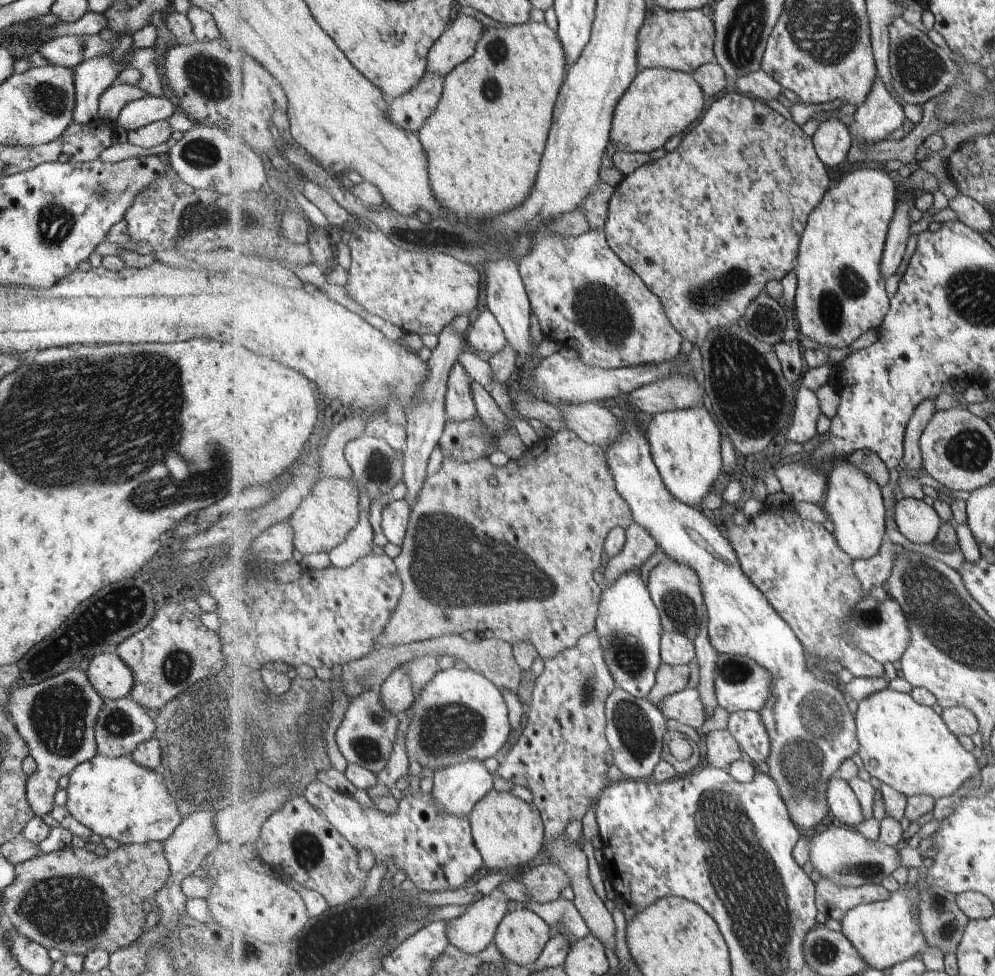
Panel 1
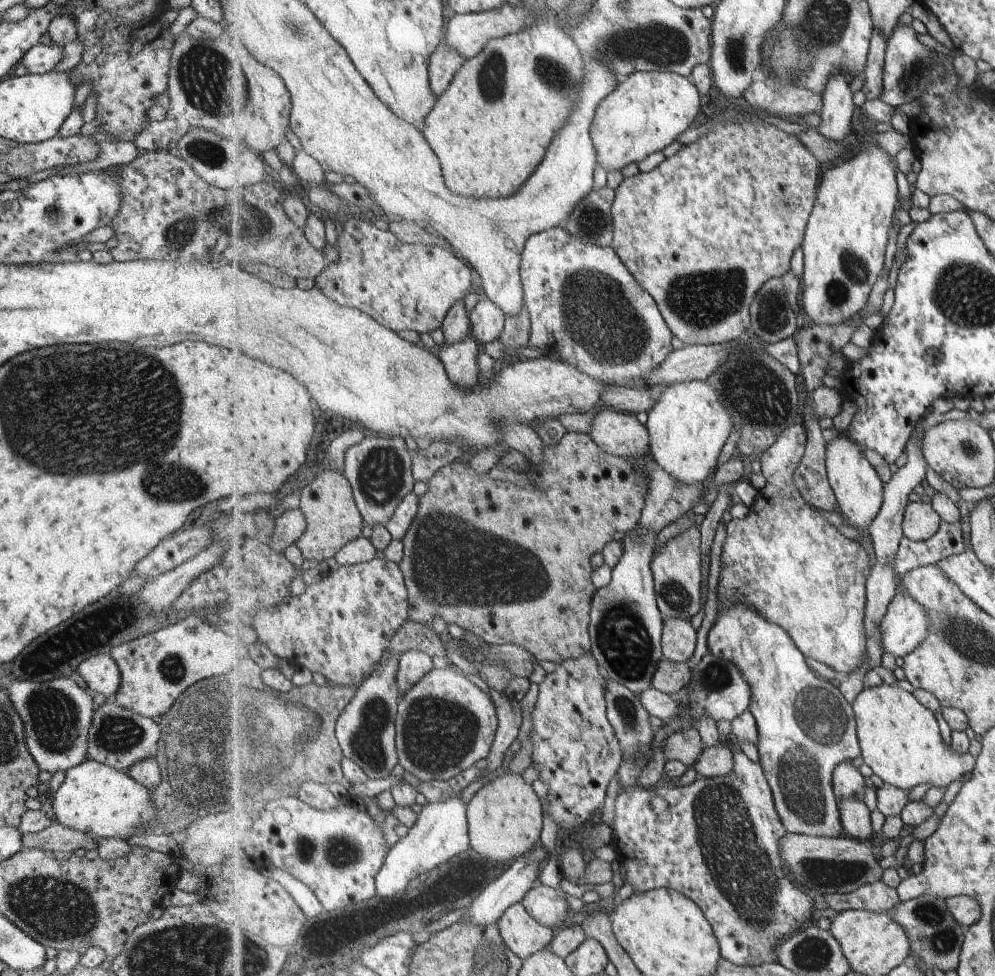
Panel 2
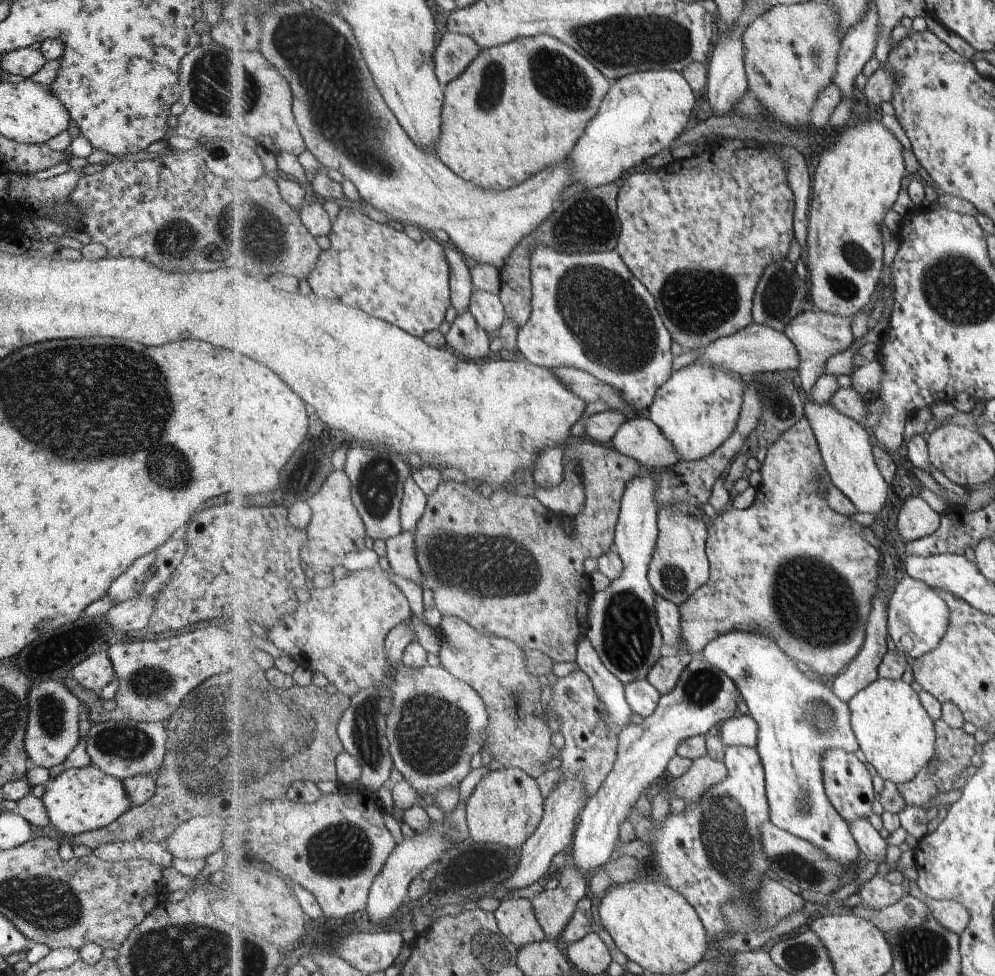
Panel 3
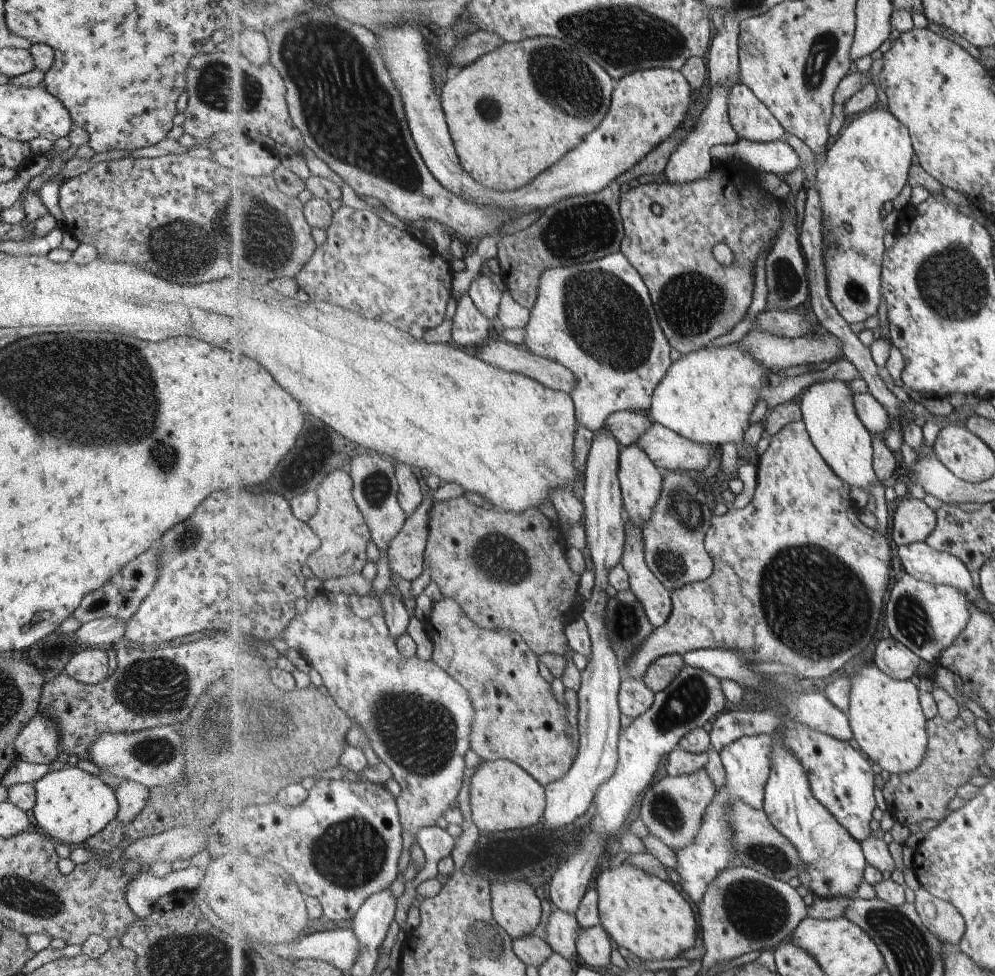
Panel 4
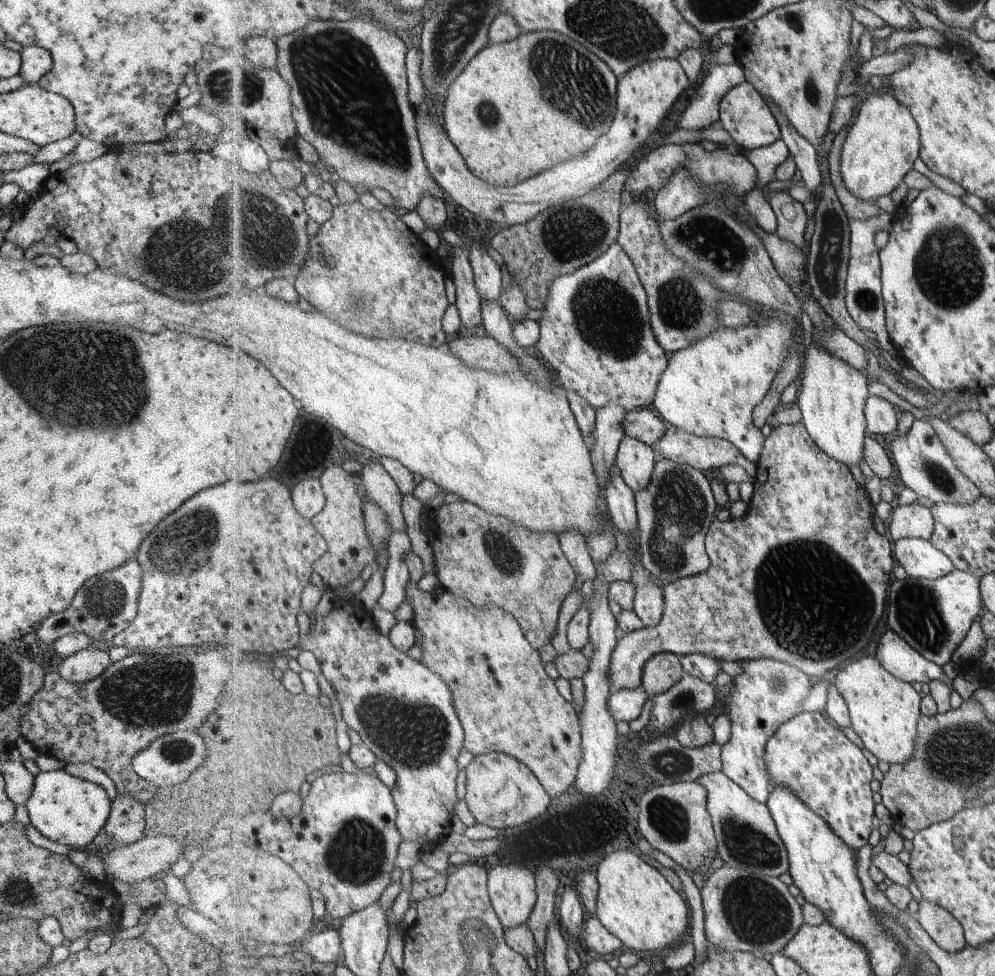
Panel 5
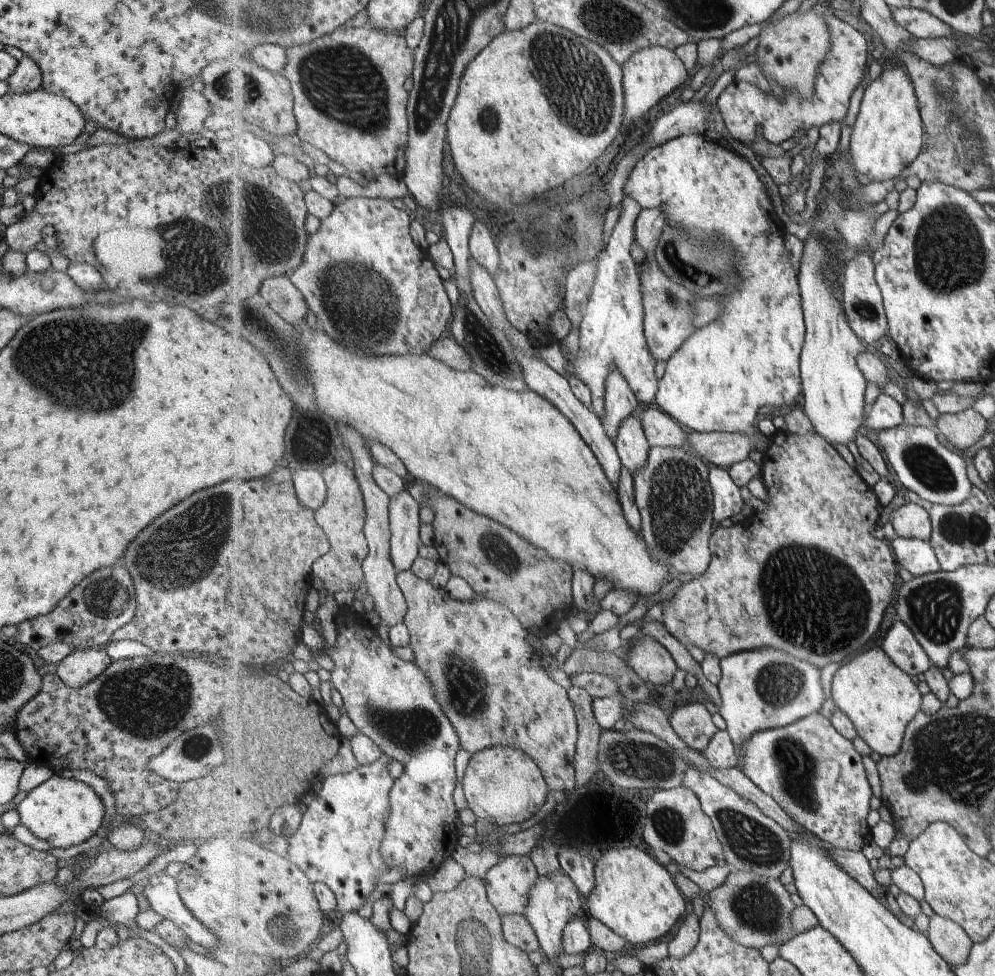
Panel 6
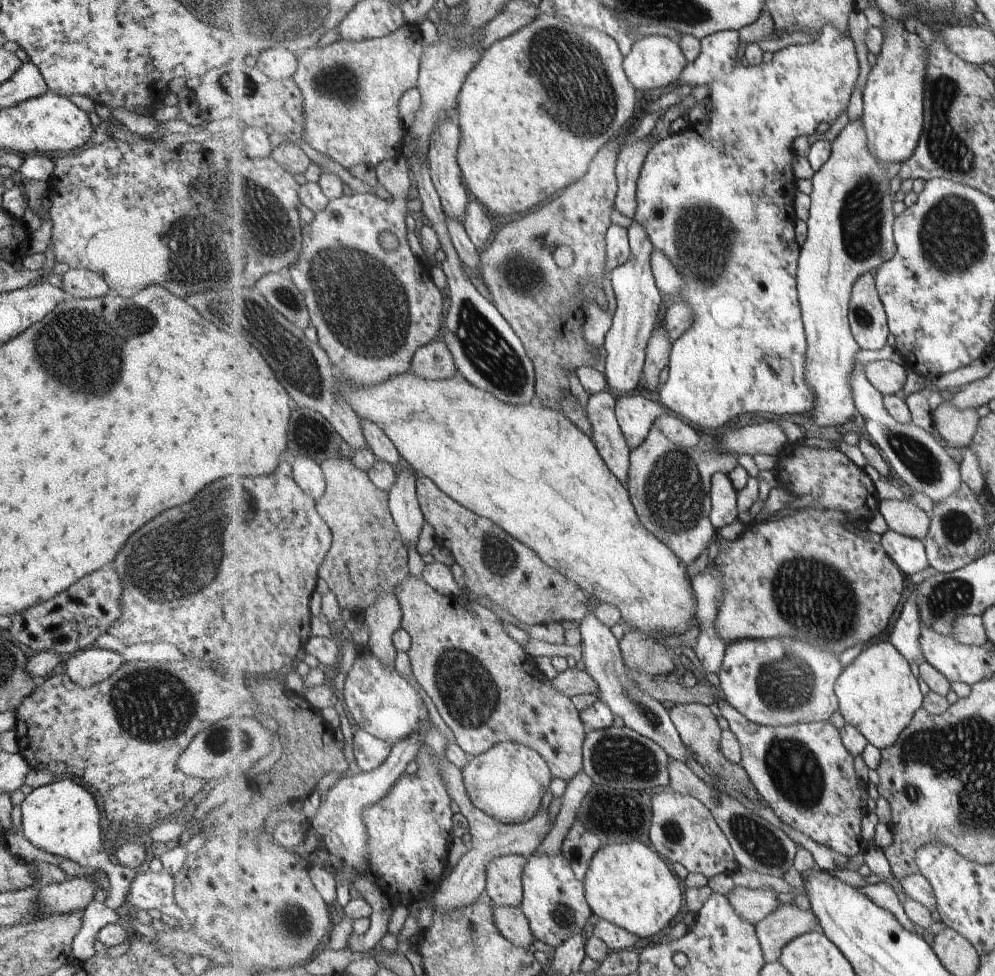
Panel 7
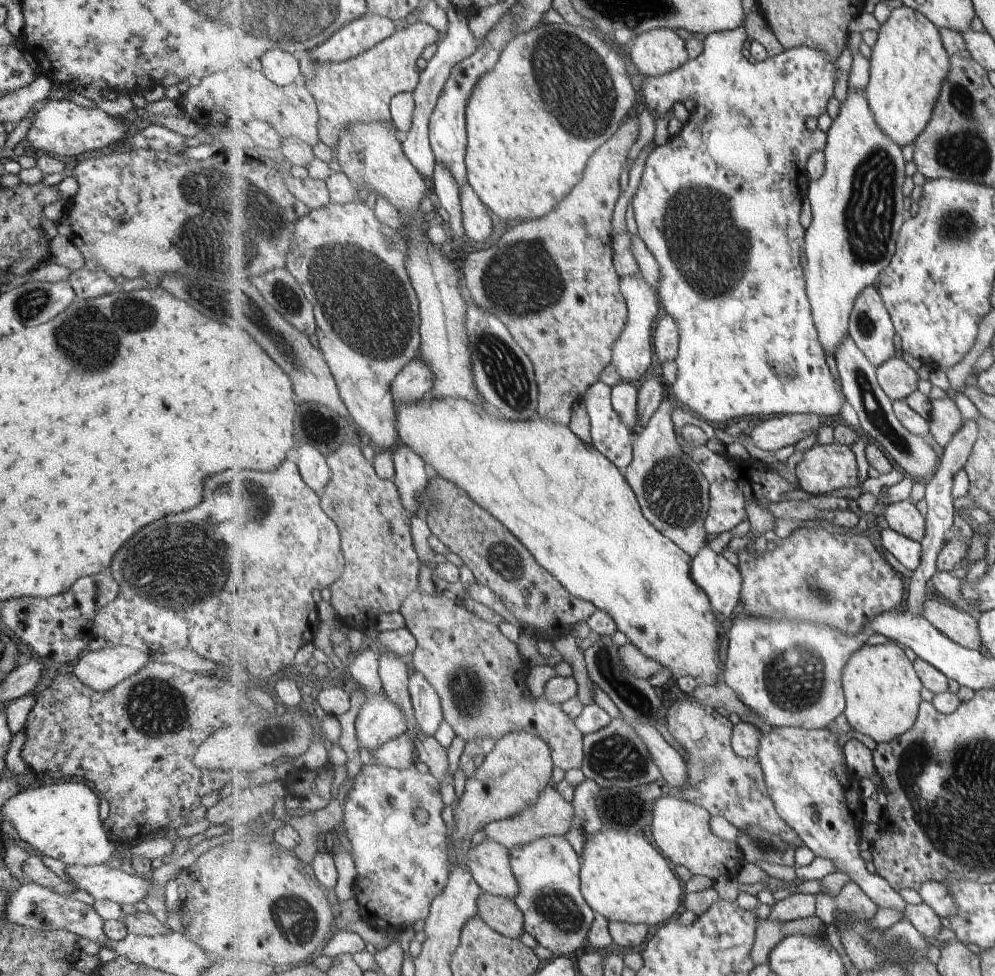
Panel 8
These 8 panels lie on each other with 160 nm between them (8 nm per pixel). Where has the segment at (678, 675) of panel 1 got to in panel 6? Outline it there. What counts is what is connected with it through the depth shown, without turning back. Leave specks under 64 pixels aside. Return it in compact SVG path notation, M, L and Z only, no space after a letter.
M643 634L631 642L634 642L628 650L627 662L632 669L651 686L665 686L671 683L673 676L677 674L677 662L669 654L669 650L660 644L657 639Z

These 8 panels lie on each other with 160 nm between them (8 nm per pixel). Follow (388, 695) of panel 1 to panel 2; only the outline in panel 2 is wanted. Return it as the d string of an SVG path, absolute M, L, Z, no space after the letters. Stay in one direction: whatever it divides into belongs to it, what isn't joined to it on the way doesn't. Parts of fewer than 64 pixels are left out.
M415 648L403 653L398 672L398 687L401 698L433 669L433 658L429 652Z

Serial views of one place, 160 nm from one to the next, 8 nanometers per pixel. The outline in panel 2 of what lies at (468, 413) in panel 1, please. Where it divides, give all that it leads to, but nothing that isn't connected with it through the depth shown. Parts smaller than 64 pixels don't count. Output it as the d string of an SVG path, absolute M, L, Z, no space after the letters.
M471 330L461 342L441 344L438 355L445 363L450 378L466 389L472 389L479 384L479 344Z

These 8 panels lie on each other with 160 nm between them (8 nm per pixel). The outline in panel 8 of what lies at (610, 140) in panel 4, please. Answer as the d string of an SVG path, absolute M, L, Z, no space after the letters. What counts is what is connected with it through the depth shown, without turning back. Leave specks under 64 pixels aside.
M670 28L641 33L627 52L639 73L647 76L670 73L691 59L687 42Z

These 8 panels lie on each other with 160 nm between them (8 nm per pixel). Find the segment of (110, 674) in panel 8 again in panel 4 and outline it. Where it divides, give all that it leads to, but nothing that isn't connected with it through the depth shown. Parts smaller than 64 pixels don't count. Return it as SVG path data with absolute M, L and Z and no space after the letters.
M97 648L81 650L69 659L63 671L81 684L97 684L110 673L106 651Z

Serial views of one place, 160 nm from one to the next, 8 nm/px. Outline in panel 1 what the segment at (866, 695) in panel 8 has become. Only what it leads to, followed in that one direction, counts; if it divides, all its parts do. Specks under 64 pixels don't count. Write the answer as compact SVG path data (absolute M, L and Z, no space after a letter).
M883 689L862 700L855 715L860 742L859 755L864 768L873 781L882 781L907 797L928 794L938 799L951 796L963 786L967 778L979 772L977 758L950 731L942 715L937 714L932 707L919 704L911 693Z

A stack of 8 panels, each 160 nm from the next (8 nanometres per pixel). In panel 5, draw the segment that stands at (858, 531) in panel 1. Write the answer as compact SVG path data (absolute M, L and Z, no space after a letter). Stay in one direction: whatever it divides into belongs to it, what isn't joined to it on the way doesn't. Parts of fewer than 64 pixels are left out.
M805 345L807 356L804 362L803 377L801 379L801 389L798 396L798 405L801 407L804 416L804 425L815 442L830 456L848 467L864 459L866 450L866 438L868 434L868 422L866 419L866 404L869 396L867 388L867 377L859 369L845 362L842 358L837 358L827 349L822 349L819 345Z

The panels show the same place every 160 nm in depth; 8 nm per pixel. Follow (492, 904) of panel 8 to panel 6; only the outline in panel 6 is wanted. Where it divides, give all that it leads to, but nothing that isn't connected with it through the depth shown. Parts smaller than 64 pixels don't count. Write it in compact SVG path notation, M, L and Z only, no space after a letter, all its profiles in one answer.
M512 914L502 916L504 937L513 946L521 950L537 952L541 950L540 940L534 926L529 922L525 914Z

